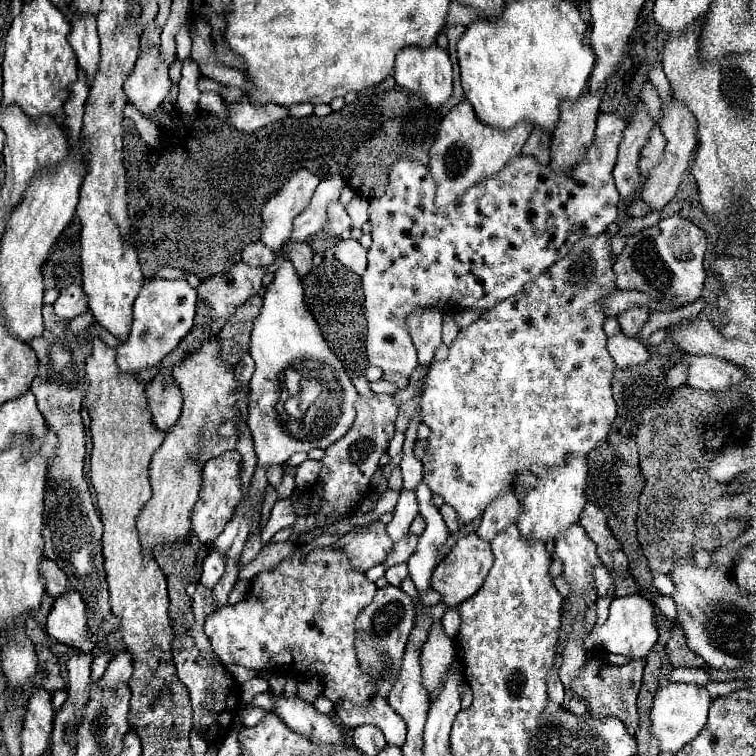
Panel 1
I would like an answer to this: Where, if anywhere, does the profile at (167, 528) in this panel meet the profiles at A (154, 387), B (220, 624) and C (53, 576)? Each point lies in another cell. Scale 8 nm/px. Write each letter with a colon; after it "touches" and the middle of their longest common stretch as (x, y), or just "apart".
A: touches (181, 404)
B: apart
C: apart

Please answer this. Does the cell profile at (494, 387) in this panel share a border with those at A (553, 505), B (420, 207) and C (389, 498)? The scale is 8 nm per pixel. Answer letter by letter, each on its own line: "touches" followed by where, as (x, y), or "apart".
A: touches (566, 457)
B: touches (544, 271)
C: apart

